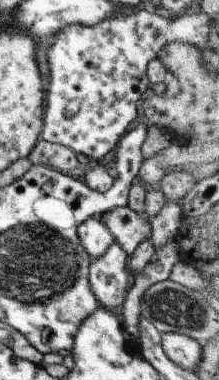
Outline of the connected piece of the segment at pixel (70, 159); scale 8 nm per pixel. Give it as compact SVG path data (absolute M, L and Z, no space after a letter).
M41 137L28 159L33 166L48 165L47 167L54 167L58 171L70 171L81 166L72 149L61 144L46 142Z

